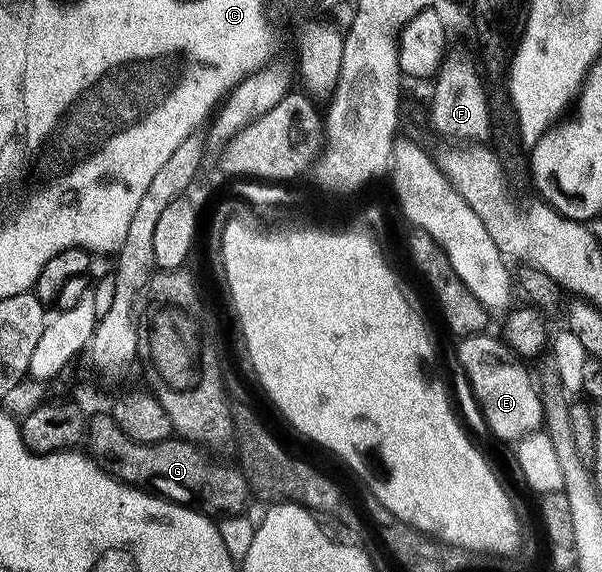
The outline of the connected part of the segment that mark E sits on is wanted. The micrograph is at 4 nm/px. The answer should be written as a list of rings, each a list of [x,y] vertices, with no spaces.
[[[490,333],[481,335],[468,335],[457,340],[458,363],[474,390],[474,399],[482,410],[482,419],[490,426],[490,431],[498,439],[511,439],[517,441],[525,435],[531,435],[539,430],[544,423],[544,407],[538,403],[538,395],[521,367],[521,362],[508,356],[503,340],[493,339]]]

